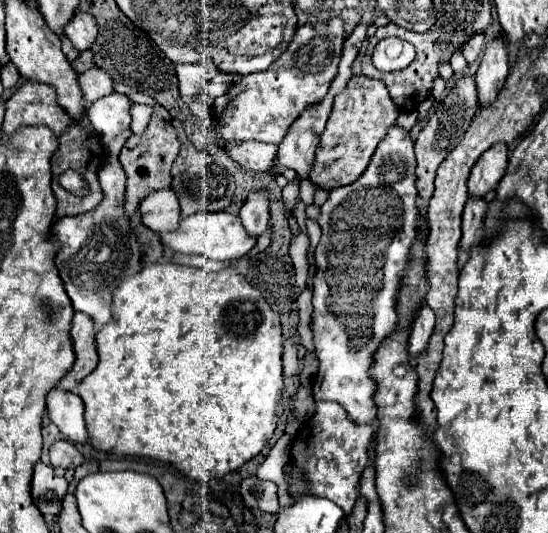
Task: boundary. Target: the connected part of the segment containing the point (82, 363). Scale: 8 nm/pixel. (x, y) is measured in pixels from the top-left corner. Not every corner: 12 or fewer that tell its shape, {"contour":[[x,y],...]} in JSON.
{"contour":[[74,314],[76,364],[60,386],[76,390],[98,364],[96,330],[88,314]]}

